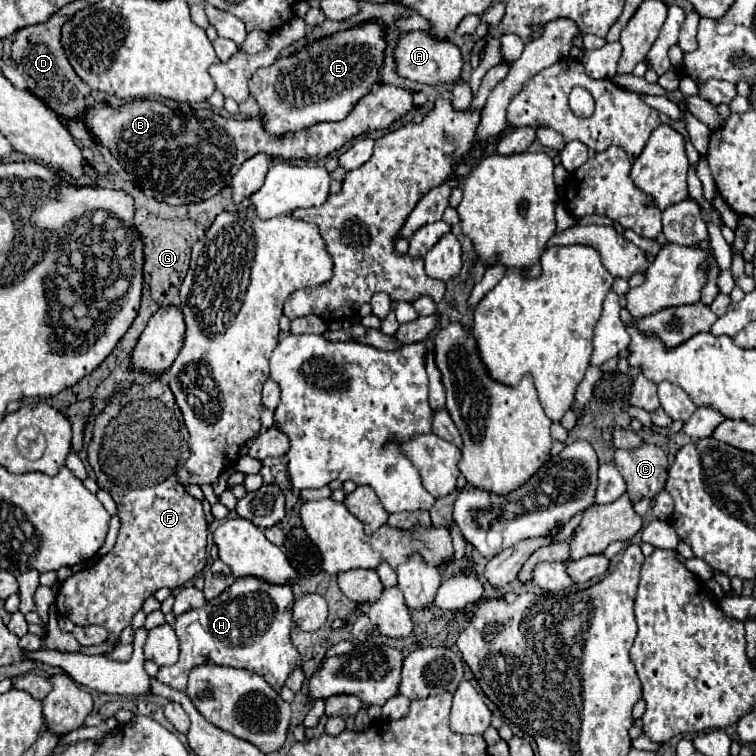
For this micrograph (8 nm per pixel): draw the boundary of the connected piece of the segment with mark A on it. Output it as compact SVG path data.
M410 31L404 33L396 47L394 47L394 63L396 73L400 77L406 77L410 81L426 83L426 85L442 85L442 83L456 83L462 71L462 53L460 49L450 41L436 41L426 31Z

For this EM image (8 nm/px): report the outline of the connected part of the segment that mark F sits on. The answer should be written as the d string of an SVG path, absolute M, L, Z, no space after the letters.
M154 379L148 385L134 385L122 397L116 391L112 403L96 417L94 437L88 447L88 461L96 473L100 489L108 491L118 505L120 533L114 549L98 559L92 567L82 569L62 581L56 595L58 615L70 619L74 625L102 625L110 633L110 641L116 641L120 631L130 625L142 603L162 587L182 587L194 579L206 565L206 517L202 503L190 497L176 479L176 465L188 457L186 449L188 431L174 403L170 387L162 379Z

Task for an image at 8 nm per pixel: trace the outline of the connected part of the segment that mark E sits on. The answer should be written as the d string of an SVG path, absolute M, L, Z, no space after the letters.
M368 23L320 39L292 57L278 59L278 63L270 67L260 67L248 81L248 87L250 95L260 105L266 131L279 136L302 131L320 121L344 119L354 103L376 85L384 47L386 43L380 25Z

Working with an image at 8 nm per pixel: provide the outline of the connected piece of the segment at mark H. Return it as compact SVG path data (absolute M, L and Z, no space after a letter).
M258 577L236 579L222 595L210 599L202 609L186 611L176 617L174 631L180 639L180 659L174 665L160 667L156 679L172 689L186 691L188 673L206 663L240 667L258 673L276 691L282 689L288 675L302 665L302 657L290 641L294 593L288 583L274 585Z

